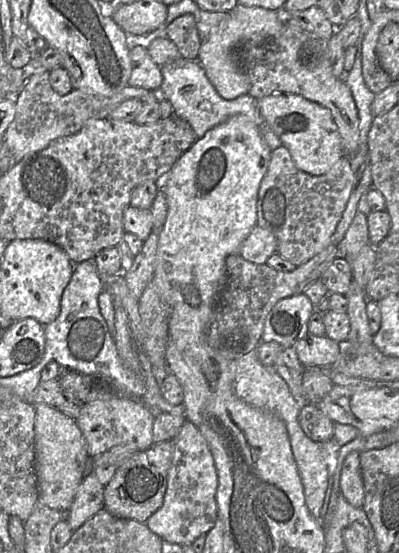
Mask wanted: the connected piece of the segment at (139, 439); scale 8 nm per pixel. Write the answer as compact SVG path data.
M111 397L84 402L75 419L87 445L90 457L112 447L128 445L145 450L153 444L154 414L140 401L131 398Z

